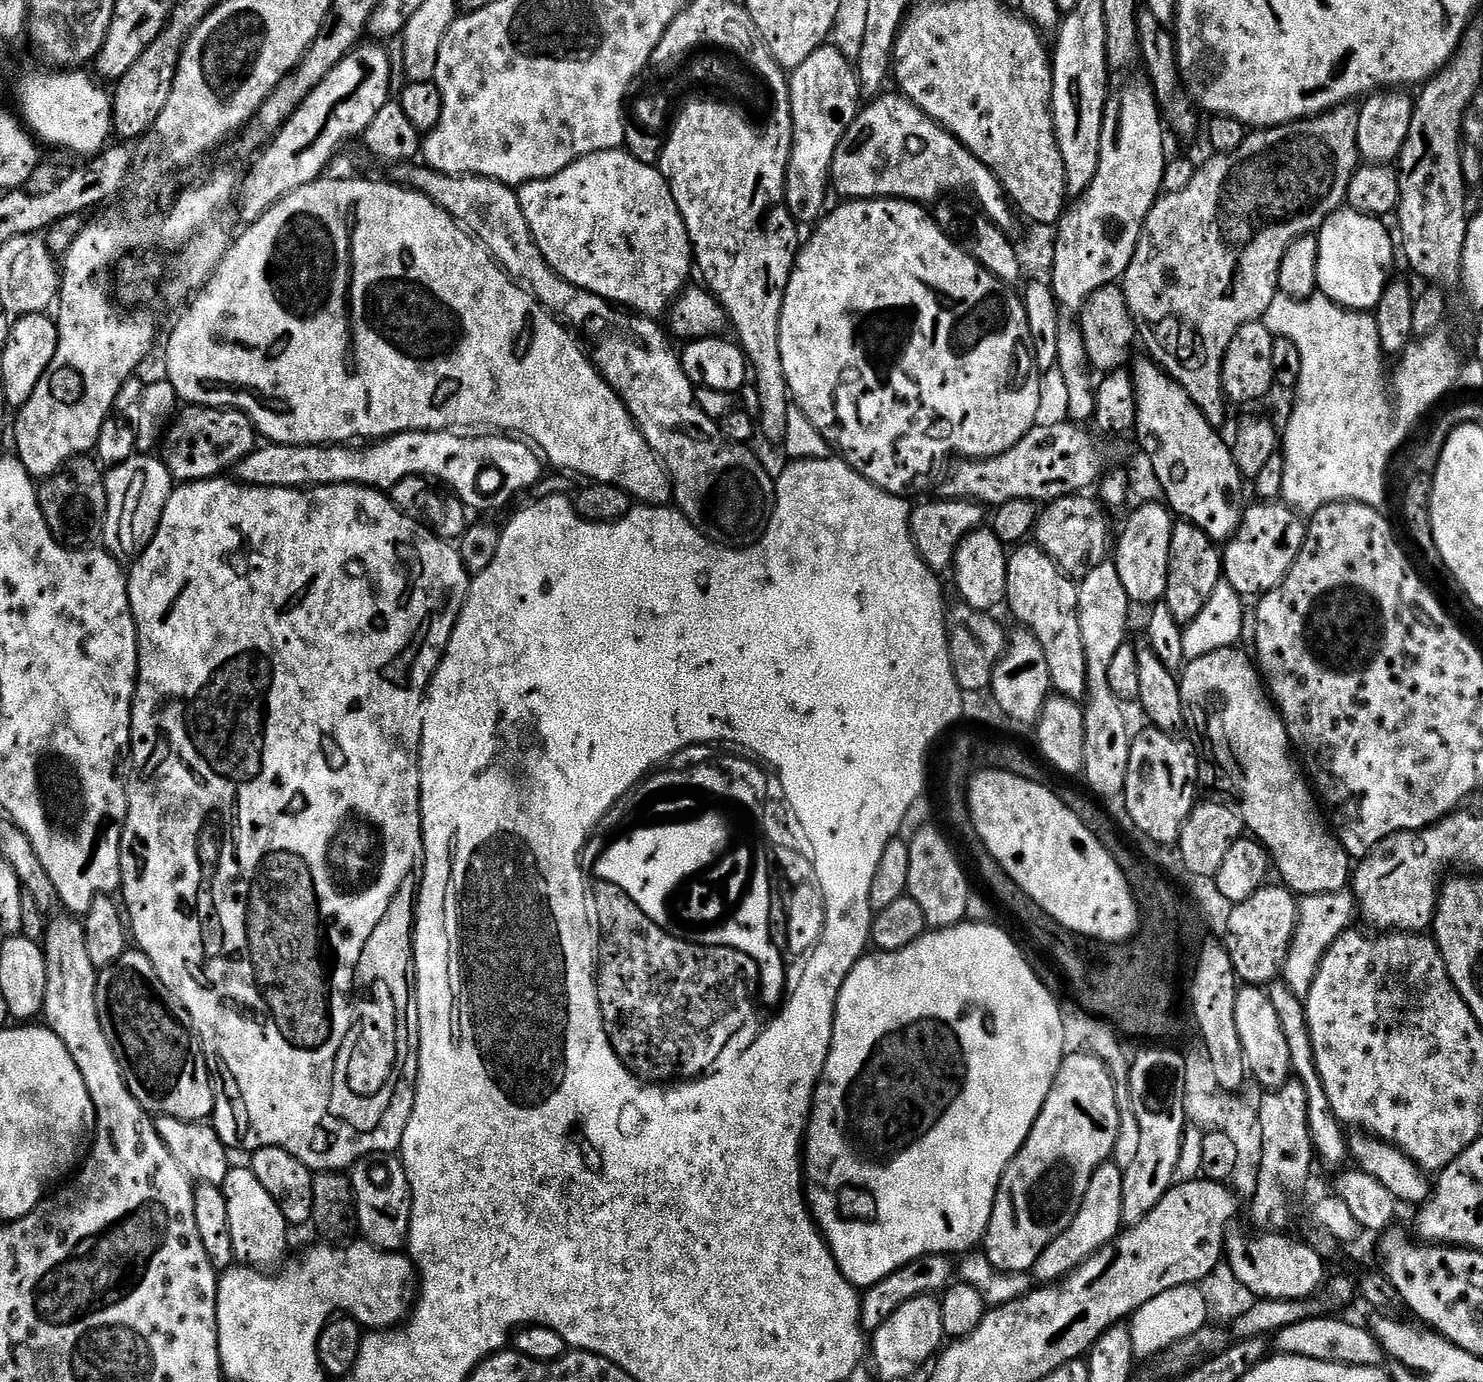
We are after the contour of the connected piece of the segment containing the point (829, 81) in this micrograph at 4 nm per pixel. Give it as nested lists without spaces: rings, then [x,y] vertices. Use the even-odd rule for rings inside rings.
[[[828,47],[814,50],[802,66],[791,69],[788,81],[792,107],[792,149],[784,179],[783,207],[788,208],[789,214],[798,223],[809,226],[815,225],[825,211],[834,150],[842,134],[846,134],[850,122],[854,122],[862,104],[860,82],[853,61],[847,60],[838,49]]]

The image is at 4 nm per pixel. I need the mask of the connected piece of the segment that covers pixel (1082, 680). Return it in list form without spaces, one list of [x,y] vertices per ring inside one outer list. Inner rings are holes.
[[[1034,542],[1021,543],[1009,555],[1006,608],[1012,611],[1017,625],[1027,628],[1038,642],[1042,642],[1053,689],[1063,689],[1060,688],[1063,684],[1077,680],[1077,684],[1064,688],[1062,694],[1071,700],[1083,701],[1088,695],[1088,679],[1086,650],[1082,646],[1082,630],[1078,622],[1078,588]]]

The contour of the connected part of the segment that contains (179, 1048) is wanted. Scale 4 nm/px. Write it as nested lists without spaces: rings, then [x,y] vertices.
[[[123,952],[97,975],[96,1005],[102,1030],[106,1030],[106,1038],[122,1066],[128,1089],[149,1114],[201,1122],[213,1115],[214,1084],[210,1076],[208,1080],[209,1069],[200,1065],[202,1056],[190,1018],[162,986],[144,952]]]

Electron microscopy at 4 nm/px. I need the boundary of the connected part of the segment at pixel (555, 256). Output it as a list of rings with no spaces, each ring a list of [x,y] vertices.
[[[611,148],[605,152],[595,152],[589,156],[583,156],[581,160],[575,160],[573,164],[566,166],[566,170],[554,174],[549,180],[532,180],[529,184],[519,185],[518,195],[522,214],[526,214],[526,222],[530,226],[530,234],[534,238],[538,250],[542,250],[548,265],[566,282],[570,282],[595,296],[601,296],[603,300],[608,301],[613,306],[623,306],[633,313],[649,318],[659,317],[659,312],[667,313],[670,305],[679,297],[685,285],[689,283],[688,275],[694,272],[694,253],[684,219],[674,202],[674,194],[659,167],[646,162],[638,162],[638,158],[634,158],[626,150]]]

